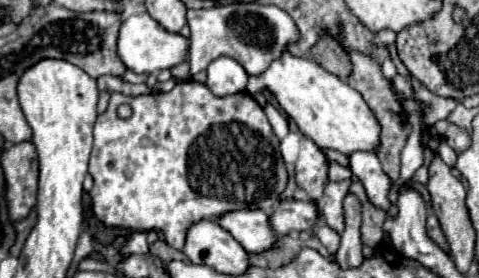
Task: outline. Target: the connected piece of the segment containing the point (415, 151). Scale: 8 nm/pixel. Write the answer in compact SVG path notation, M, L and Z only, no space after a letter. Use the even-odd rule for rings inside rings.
M405 101L405 109L409 111L411 115L411 125L413 125L413 131L407 139L407 145L403 147L401 151L401 175L399 179L393 183L389 194L389 200L392 204L397 202L398 188L401 185L405 185L413 173L423 165L423 145L421 145L421 123L419 123L419 115L417 115L417 105L415 101Z

